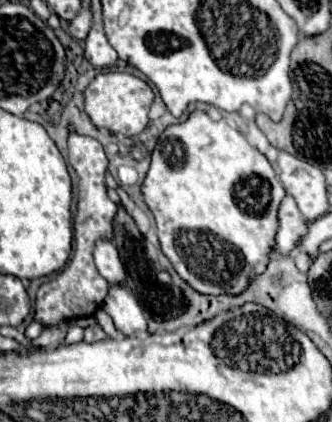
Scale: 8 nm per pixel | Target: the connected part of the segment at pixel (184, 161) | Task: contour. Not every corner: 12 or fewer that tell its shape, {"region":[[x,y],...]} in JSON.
{"region":[[203,111],[141,183],[161,251],[201,295],[273,257],[285,191]]}

